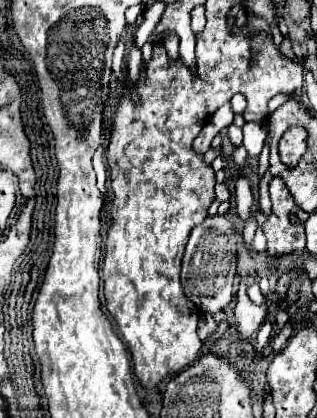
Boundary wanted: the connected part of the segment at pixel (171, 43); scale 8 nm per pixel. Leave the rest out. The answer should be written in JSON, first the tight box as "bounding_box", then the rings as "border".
{"bounding_box":[163,34,179,59],"border":[[[175,34],[166,35],[163,39],[163,45],[170,58],[176,59],[178,57],[179,38]]]}

